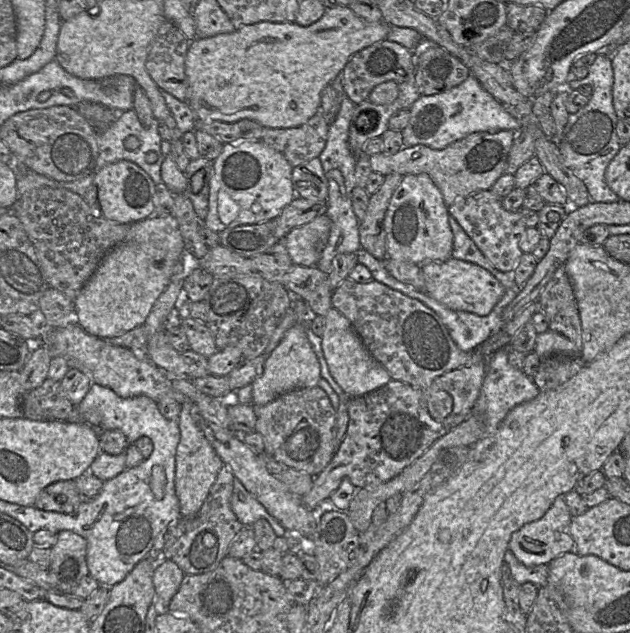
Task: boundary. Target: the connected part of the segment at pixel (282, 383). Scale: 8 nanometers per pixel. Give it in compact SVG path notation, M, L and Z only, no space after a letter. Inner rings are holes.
M297 322L292 326L267 358L263 373L252 383L252 405L266 405L279 395L293 389L318 386L318 382L322 378L321 366L308 339L306 324Z

